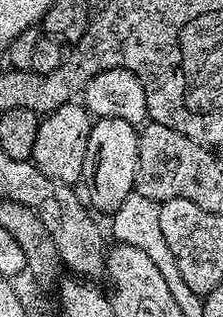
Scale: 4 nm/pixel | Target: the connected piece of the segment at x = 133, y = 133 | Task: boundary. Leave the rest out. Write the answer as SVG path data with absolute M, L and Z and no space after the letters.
M122 118L97 119L93 123L90 138L86 138L86 158L82 162L82 188L88 191L87 203L97 213L116 212L118 206L122 206L122 202L126 202L126 198L134 191L139 141L137 125L122 122Z

